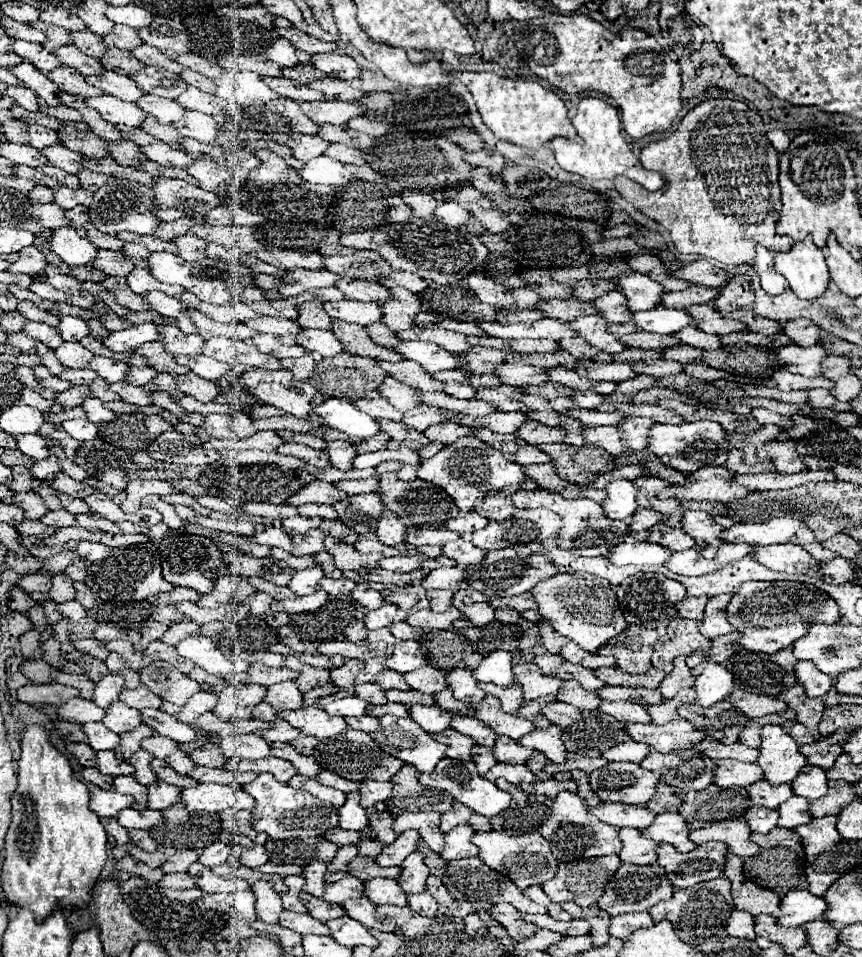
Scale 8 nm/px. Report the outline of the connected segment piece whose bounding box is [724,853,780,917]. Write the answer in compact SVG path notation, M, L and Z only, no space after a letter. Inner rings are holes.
M726 855L724 863L724 877L732 883L732 905L740 911L746 911L754 917L766 913L772 915L780 907L780 897L774 895L772 891L758 887L752 883L742 869L742 859L736 855Z

